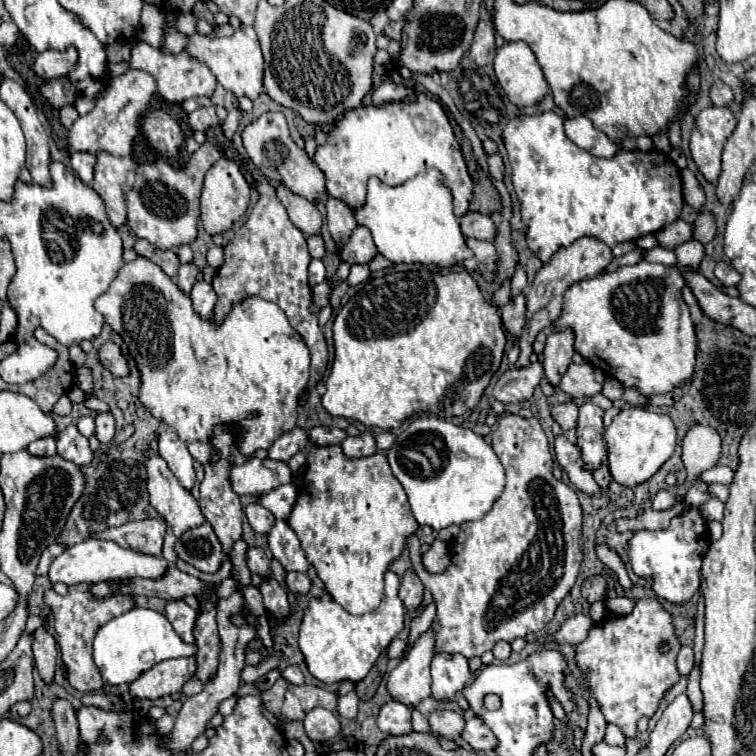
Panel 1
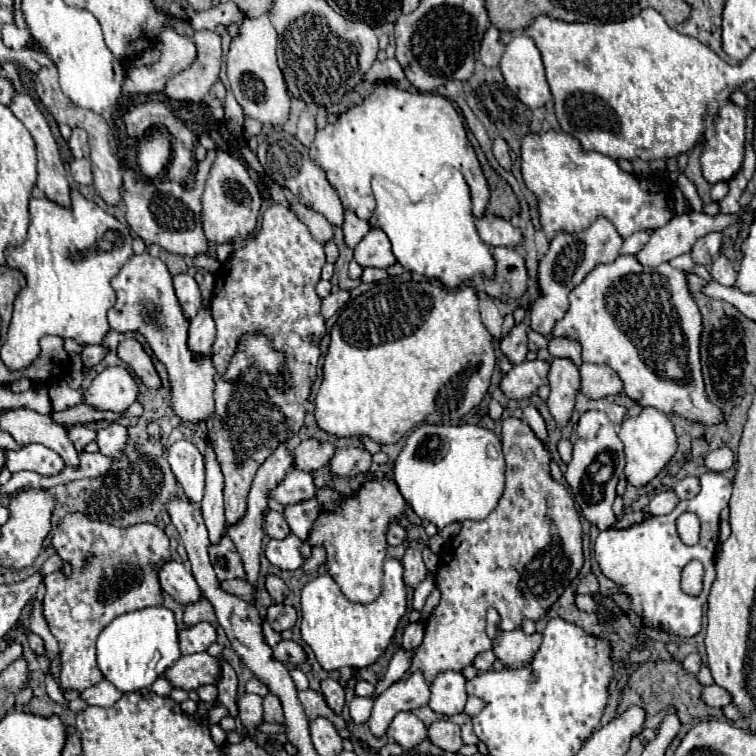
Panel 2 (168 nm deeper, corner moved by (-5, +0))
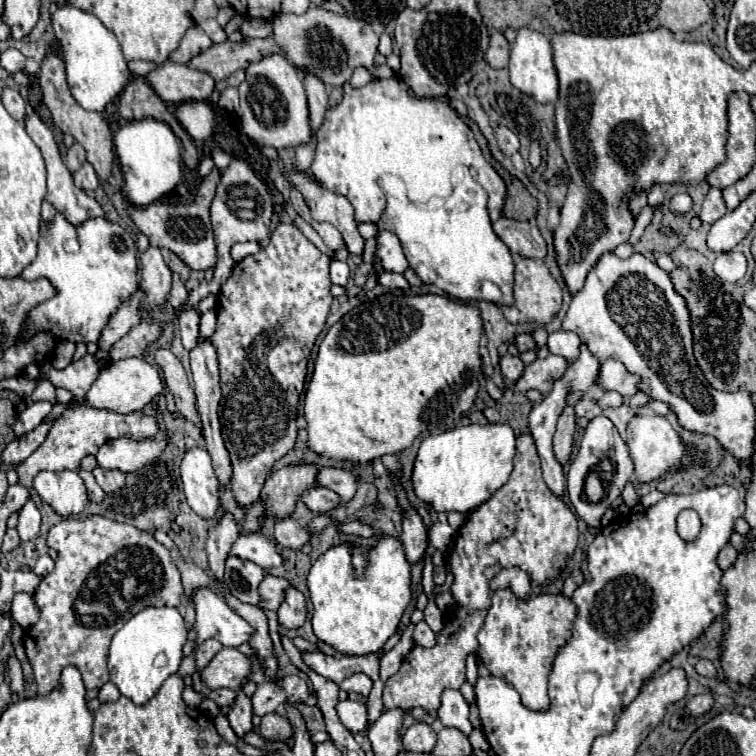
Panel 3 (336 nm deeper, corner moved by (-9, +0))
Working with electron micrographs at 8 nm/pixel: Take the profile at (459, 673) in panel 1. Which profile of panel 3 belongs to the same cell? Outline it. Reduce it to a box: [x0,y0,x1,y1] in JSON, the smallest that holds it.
[438,689,472,737]

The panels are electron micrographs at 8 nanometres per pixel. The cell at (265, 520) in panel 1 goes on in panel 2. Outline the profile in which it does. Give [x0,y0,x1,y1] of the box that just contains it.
[264,511,290,539]

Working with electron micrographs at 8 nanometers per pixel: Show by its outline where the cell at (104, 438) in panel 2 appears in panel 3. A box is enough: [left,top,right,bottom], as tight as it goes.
[96,437,170,473]

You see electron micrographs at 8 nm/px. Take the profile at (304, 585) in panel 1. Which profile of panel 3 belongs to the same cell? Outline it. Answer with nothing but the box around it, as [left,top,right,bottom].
[316,467,358,501]

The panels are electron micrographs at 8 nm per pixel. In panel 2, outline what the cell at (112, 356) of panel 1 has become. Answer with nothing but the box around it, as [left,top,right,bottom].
[118,339,160,389]

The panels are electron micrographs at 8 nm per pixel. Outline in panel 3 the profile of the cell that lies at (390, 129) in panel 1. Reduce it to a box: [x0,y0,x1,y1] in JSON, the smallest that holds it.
[310,77,506,223]

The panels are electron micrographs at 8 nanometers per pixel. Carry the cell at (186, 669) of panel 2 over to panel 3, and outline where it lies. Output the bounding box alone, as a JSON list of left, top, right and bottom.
[202,647,252,691]

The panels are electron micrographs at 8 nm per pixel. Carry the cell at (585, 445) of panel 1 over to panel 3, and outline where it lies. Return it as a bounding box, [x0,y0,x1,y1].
[568,417,634,527]

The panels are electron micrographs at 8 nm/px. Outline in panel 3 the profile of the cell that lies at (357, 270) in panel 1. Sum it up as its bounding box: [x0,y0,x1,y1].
[378,271,410,289]

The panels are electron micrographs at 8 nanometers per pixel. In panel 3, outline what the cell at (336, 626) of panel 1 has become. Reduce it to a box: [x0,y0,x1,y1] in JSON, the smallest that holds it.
[308,535,412,655]

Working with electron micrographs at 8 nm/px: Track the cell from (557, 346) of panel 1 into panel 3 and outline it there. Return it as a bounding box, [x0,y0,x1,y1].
[554,407,576,465]

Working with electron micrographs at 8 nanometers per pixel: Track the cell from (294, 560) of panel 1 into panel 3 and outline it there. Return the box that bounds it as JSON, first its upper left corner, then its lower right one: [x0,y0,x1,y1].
[230,535,282,569]

